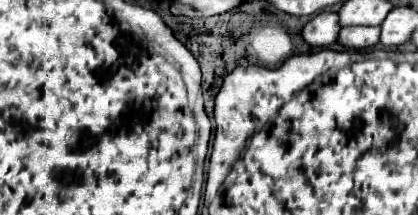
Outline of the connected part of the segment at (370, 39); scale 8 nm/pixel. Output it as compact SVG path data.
M348 26L340 30L338 42L348 48L364 50L380 42L380 26Z

